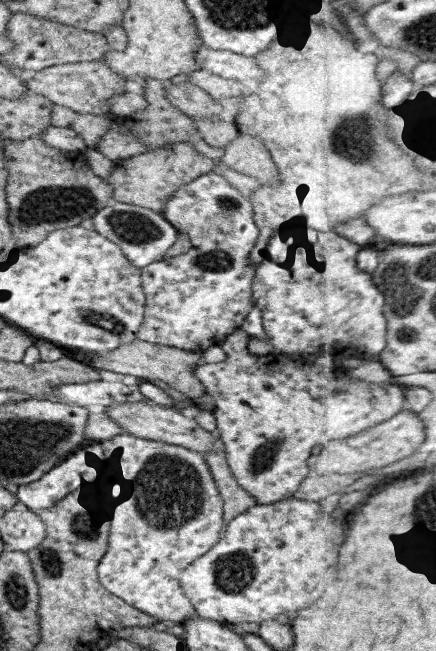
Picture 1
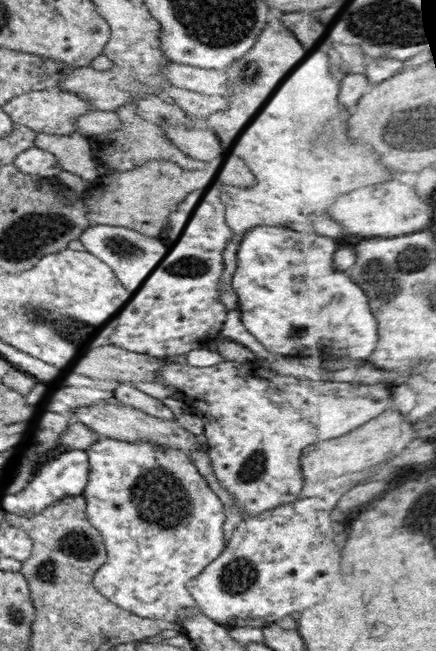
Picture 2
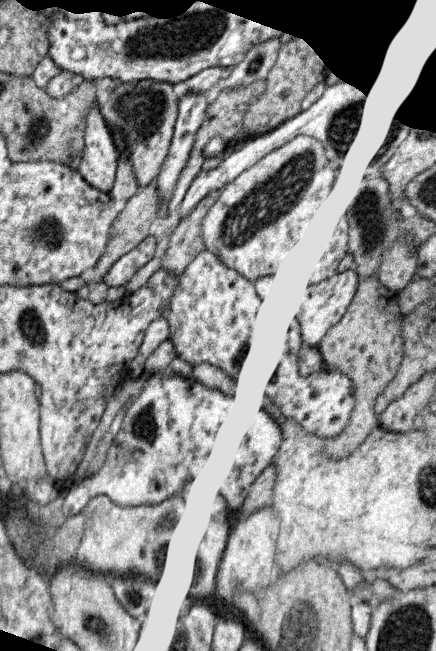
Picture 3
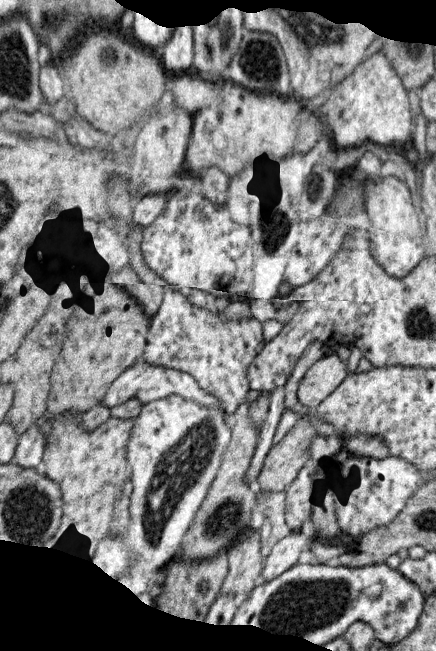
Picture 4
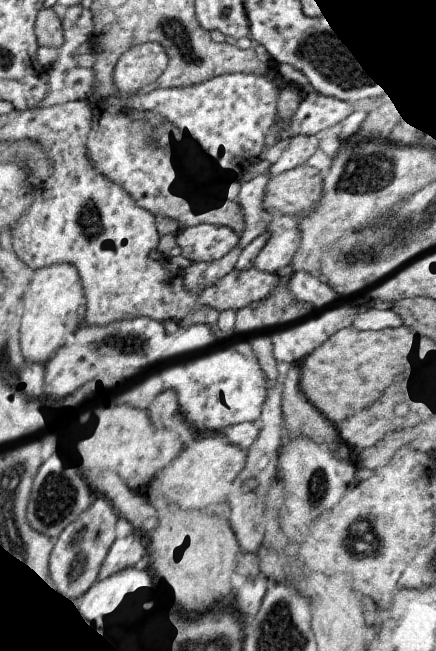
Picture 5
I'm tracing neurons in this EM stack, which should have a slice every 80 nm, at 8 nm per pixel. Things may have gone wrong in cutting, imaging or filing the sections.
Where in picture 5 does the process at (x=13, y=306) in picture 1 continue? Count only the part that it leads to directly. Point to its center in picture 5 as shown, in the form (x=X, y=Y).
(x=367, y=269)

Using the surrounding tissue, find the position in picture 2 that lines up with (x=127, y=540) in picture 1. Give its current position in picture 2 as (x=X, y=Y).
(x=128, y=551)

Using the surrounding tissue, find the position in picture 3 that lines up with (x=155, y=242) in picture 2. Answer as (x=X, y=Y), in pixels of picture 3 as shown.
(x=321, y=338)

